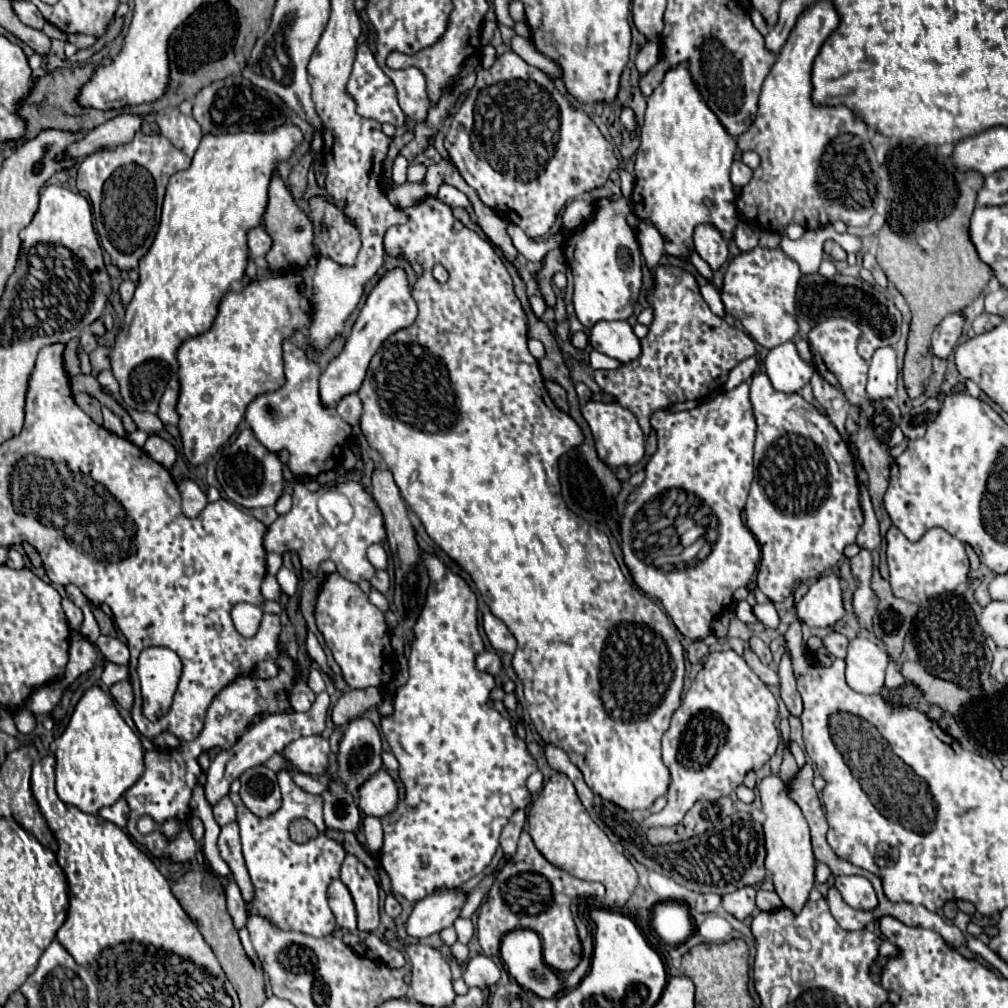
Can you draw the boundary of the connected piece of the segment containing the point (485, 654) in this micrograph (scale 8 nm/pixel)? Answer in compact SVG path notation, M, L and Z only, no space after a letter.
M482 651L478 657L476 657L476 669L478 671L486 671L490 675L498 675L500 669L502 669L502 663L500 663L500 657L492 651Z

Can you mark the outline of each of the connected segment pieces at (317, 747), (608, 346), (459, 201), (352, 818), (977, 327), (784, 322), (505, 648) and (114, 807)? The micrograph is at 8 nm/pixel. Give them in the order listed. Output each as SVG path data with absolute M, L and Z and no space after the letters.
M322 735L304 737L298 741L292 741L282 753L284 753L286 763L296 767L300 773L322 775L328 769L330 743Z
M600 321L590 331L590 343L596 351L630 363L640 355L640 339L634 335L628 321Z
M443 184L439 188L437 197L450 208L471 207L471 203L464 193L447 184Z
M354 719L344 731L344 739L340 743L338 753L338 771L334 783L328 785L328 791L322 795L324 799L324 823L328 829L338 831L356 831L360 825L360 809L356 803L356 789L372 777L382 767L382 739L378 727L370 719Z
M982 313L982 315L978 315L978 317L974 319L972 329L974 329L974 333L976 333L976 335L982 335L982 333L986 333L986 331L994 329L994 327L996 327L1000 321L1002 321L1002 319L1000 319L1000 317L996 317L996 315Z
M754 247L738 253L730 259L724 273L722 303L728 315L738 319L748 335L766 349L774 349L786 341L794 341L798 333L796 323L796 285L800 279L800 267L780 247L766 249Z
M484 613L482 627L484 627L484 633L486 633L490 645L496 651L500 651L500 653L514 653L516 651L516 639L514 639L514 635L492 613Z
M120 797L116 803L112 803L112 805L108 805L108 807L102 807L102 809L98 811L98 815L100 815L102 819L118 825L120 829L126 827L126 823L128 823L128 813L130 813L130 809L128 809L128 803L126 803L124 797Z

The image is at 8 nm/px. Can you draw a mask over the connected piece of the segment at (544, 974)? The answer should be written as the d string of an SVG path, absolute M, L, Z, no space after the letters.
M516 929L516 931L510 931L504 941L502 941L502 949L500 949L500 955L504 959L504 965L508 969L508 973L518 981L518 985L522 985L524 989L530 989L532 993L536 993L538 997L544 997L544 999L550 999L554 997L558 991L562 991L564 987L576 987L580 983L580 979L588 973L590 969L590 959L584 957L580 961L580 965L570 971L566 975L566 979L562 981L542 959L542 947L540 947L540 939L534 931L528 931L528 929Z

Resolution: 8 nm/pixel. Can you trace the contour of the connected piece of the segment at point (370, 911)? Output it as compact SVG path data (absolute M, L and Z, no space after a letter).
M360 863L360 911L358 915L358 929L366 933L374 933L380 917L378 917L378 883L372 873Z

